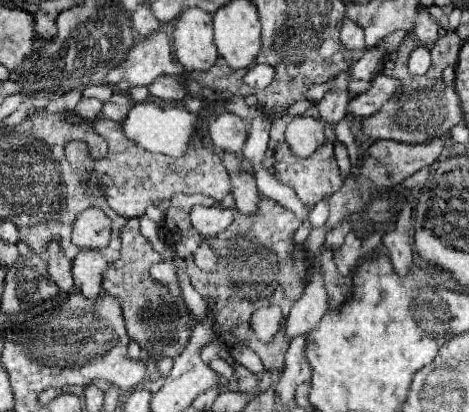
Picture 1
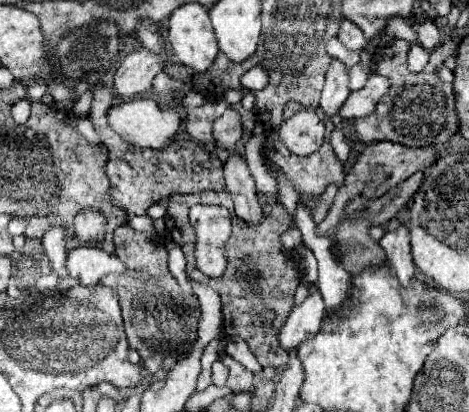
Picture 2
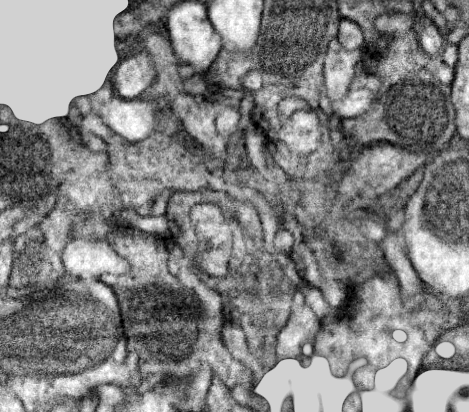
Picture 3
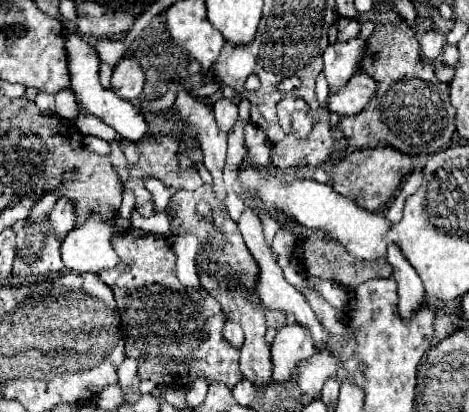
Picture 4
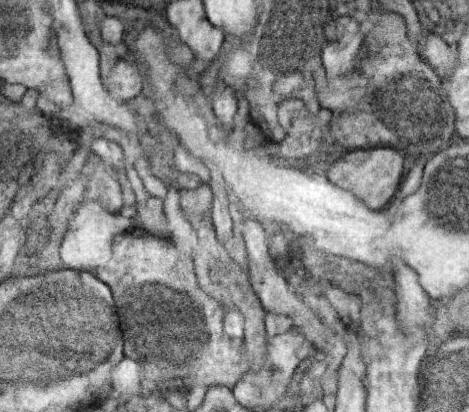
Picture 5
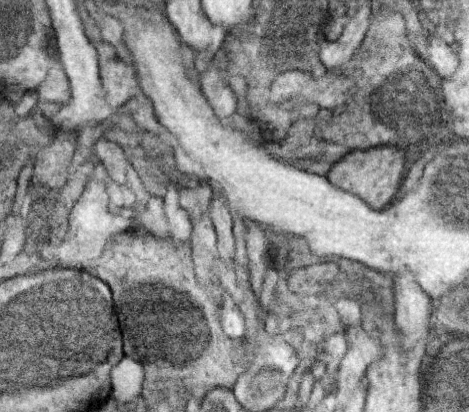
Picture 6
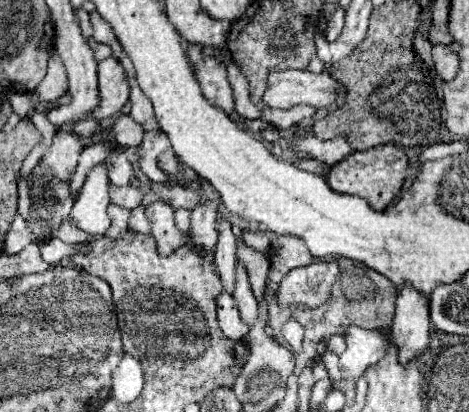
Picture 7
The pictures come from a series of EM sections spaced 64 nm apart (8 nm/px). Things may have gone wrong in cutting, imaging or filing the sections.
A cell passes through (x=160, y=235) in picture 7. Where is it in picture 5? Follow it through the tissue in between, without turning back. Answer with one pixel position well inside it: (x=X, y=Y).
(x=149, y=214)

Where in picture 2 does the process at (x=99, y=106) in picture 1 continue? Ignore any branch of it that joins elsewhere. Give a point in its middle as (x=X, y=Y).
(x=83, y=105)

